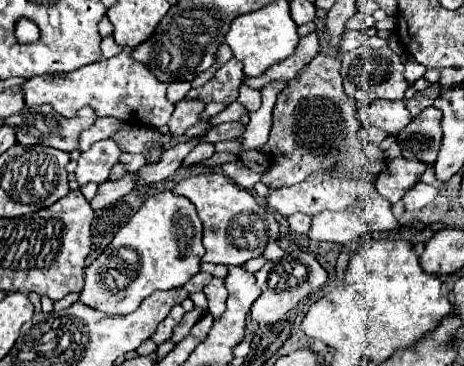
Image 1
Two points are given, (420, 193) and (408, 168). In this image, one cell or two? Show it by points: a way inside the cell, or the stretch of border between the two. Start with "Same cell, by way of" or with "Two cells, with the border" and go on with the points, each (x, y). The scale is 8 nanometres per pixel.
Two cells, with the border (402, 200), (404, 198), (404, 195), (410, 189), (412, 189), (412, 187), (416, 185), (416, 183), (418, 183), (418, 181), (420, 180)

